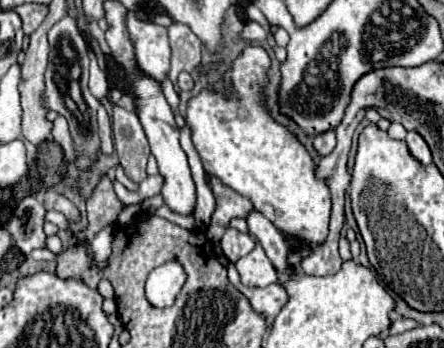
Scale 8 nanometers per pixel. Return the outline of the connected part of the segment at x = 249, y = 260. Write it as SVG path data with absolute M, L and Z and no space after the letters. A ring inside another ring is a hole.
M259 244L247 256L239 258L235 262L235 268L237 268L237 272L241 276L241 282L245 286L265 288L265 286L277 282L277 278L279 278L273 264L269 262L269 258L265 256L265 252Z

